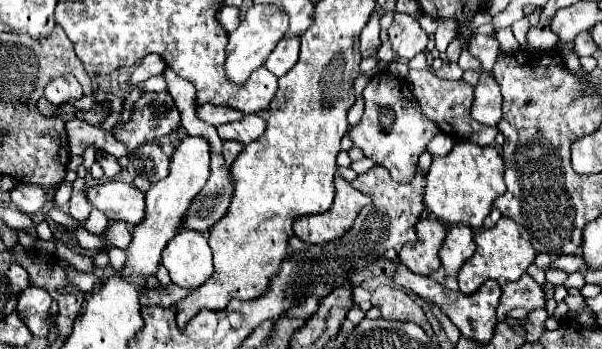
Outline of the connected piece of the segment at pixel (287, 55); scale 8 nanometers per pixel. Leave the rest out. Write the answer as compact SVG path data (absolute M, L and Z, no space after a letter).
M283 37L277 43L277 47L273 49L273 53L267 57L265 67L271 73L275 73L277 77L281 77L297 63L297 57L299 57L299 39L297 37Z

